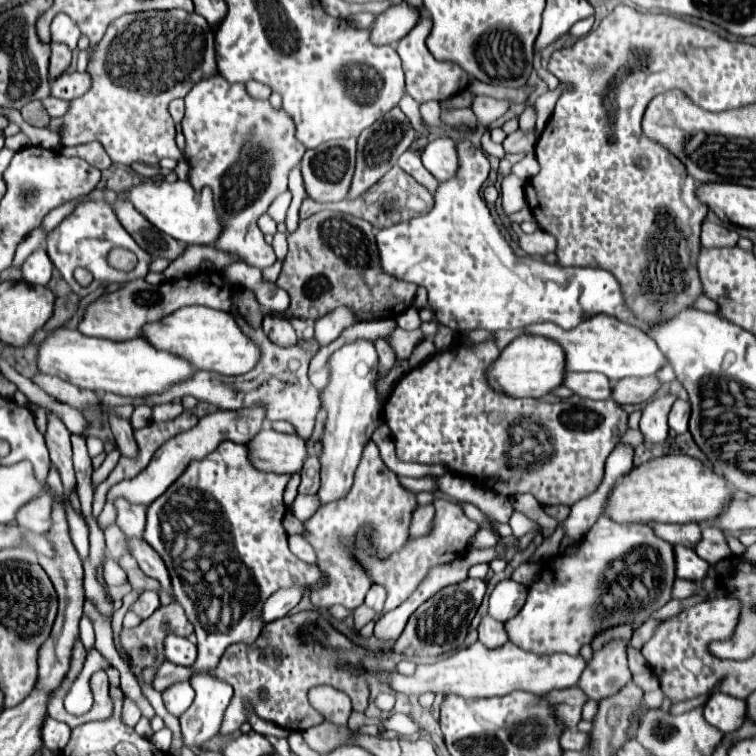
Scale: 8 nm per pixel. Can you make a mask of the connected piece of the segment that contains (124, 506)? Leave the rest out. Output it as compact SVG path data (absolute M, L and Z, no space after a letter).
M116 498L116 500L114 500L114 508L116 508L116 512L118 512L118 516L116 516L118 528L120 528L126 536L142 538L144 524L146 524L146 508L144 508L144 506L130 504L130 502L126 502L124 498Z

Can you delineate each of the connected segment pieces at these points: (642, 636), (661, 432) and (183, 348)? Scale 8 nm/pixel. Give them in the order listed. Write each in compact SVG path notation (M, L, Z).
M648 620L648 622L644 622L640 628L636 628L636 630L634 630L634 634L632 634L630 646L632 646L632 648L636 648L636 650L640 650L640 648L650 640L650 636L654 634L656 624L658 624L656 620Z
M658 396L650 400L640 418L640 432L644 436L644 444L662 444L668 438L668 412L674 404L674 396Z
M188 306L180 308L174 314L166 316L156 324L148 324L144 328L146 340L160 350L168 350L178 354L194 364L196 370L210 370L226 376L244 374L256 368L260 362L260 346L252 342L238 326L236 318L230 312L206 308L206 306Z

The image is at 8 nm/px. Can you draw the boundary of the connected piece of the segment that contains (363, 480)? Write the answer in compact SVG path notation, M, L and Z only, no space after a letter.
M370 440L364 448L350 494L338 502L320 506L316 514L304 524L304 528L308 530L306 540L316 550L320 570L328 576L328 586L310 594L312 604L316 608L330 608L334 604L342 604L348 610L356 610L364 602L364 596L368 588L372 586L368 574L362 570L362 566L354 560L354 554L352 554L352 544L354 544L354 536L358 528L364 524L372 524L374 554L388 556L400 550L400 546L404 546L404 542L410 538L408 524L410 524L410 516L414 508L416 508L414 492L408 492L400 486L398 476L384 466L376 444Z

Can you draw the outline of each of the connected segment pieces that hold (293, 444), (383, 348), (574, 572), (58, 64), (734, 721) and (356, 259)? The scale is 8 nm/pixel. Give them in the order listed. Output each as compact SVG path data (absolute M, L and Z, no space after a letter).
M276 430L258 432L248 448L258 470L276 474L296 474L308 458L306 440L298 434L280 434Z
M376 340L376 350L378 350L378 376L380 377L384 376L384 374L386 374L386 372L392 368L392 364L396 362L396 354L394 354L392 346L390 346L386 340Z
M600 516L574 554L554 556L552 562L544 566L540 578L528 588L524 608L506 622L506 632L510 636L510 642L524 650L536 654L566 652L576 656L580 648L584 644L590 644L600 630L622 622L634 622L638 618L650 618L654 610L670 600L674 578L676 574L672 544L656 536L652 538L652 530L644 524L618 524L608 516Z
M52 42L50 48L52 48L52 54L50 54L50 80L54 80L56 76L64 74L66 68L70 66L72 52L68 50L68 46L56 44L56 42Z
M714 692L704 706L704 718L720 732L734 732L744 724L746 702L722 692Z
M334 210L316 212L288 236L288 256L276 284L290 294L290 318L314 320L338 306L350 306L360 320L396 318L412 306L418 290L416 284L400 282L384 272L370 222Z

